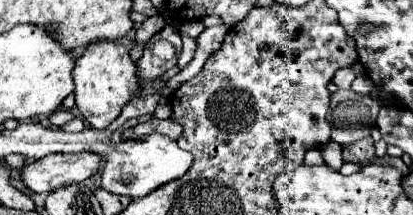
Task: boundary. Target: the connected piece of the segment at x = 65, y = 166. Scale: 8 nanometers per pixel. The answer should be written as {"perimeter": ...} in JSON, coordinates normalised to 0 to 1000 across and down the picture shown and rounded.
{"perimeter":[[[220,702],[186,721],[109,721],[109,740],[90,740],[56,777],[51,842],[80,898],[119,898],[128,879],[196,851],[240,786],[240,730]]]}

